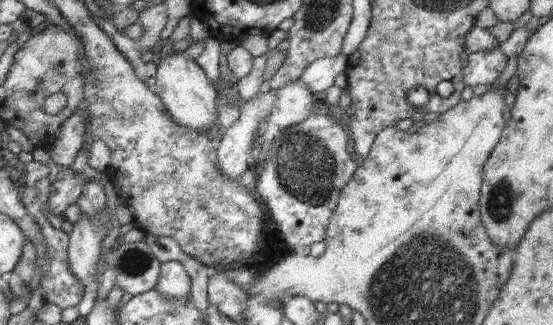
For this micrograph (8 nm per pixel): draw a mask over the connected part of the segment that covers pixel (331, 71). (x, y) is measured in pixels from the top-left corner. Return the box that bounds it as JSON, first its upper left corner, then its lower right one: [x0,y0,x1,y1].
[300,53,348,94]

